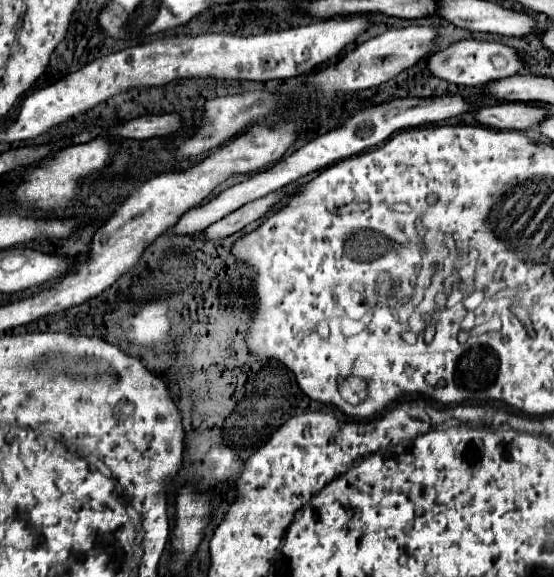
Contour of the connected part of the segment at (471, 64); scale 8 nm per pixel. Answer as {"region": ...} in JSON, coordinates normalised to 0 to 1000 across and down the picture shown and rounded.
{"region":[[[839,68],[839,71],[825,71],[818,78],[810,78],[807,85],[782,92],[774,99],[767,120],[774,130],[810,140],[810,144],[821,144],[821,147],[868,151],[890,137],[908,137],[908,133],[922,133],[922,130],[937,127],[944,120],[944,106],[937,102],[933,88],[926,88],[922,81],[915,81],[908,75]]]}

